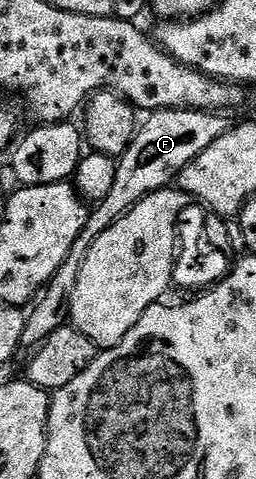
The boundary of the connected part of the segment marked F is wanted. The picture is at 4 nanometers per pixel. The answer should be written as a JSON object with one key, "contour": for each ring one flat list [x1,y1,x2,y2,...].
{"contour":[[157,109,145,117,148,118,145,121,143,119,135,131,135,137,129,142,125,152,118,157,114,187,107,192,104,199,91,206,86,227,82,227,82,235,74,239,70,255,62,263,62,267,58,267,56,274,39,294,38,300,31,306,33,309,32,313,30,309,27,314,26,331,22,331,22,346,25,350,35,349,50,335,54,335,54,331,69,324,74,287,78,287,78,271,82,271,82,263,94,239,98,239,102,231,106,231,114,222,122,219,126,211,130,211,142,199,146,199,146,195,169,188,191,161,198,159,198,155,202,155,202,151,206,151,206,147,210,147,214,139,221,137,230,128,227,116,193,109]]}

